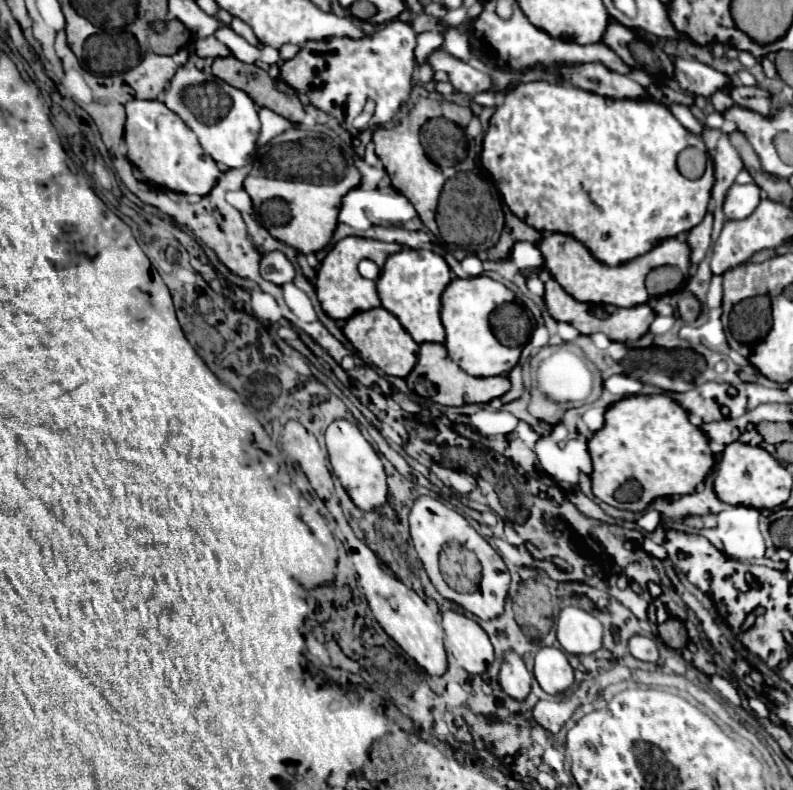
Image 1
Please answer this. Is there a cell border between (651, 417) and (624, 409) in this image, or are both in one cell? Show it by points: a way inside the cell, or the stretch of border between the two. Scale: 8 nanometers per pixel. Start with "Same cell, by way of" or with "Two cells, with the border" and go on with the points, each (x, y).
Same cell, by way of (637, 412)

